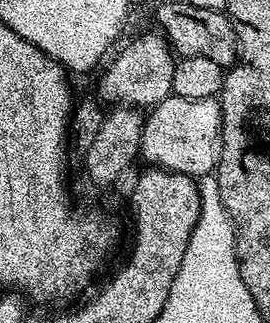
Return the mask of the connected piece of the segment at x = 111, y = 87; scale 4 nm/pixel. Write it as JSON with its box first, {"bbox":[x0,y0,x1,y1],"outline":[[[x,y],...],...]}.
{"bbox":[96,31,176,110],"outline":[[[157,31],[146,32],[143,36],[132,41],[110,65],[105,65],[106,73],[98,80],[98,91],[96,96],[98,100],[105,102],[110,106],[129,106],[139,110],[150,110],[172,93],[172,74],[176,63],[175,53],[172,51],[170,44],[165,36]]]}

